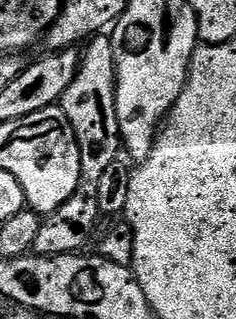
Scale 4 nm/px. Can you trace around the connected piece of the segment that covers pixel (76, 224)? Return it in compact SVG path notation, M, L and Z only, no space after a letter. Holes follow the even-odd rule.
M102 33L88 40L81 55L81 64L75 73L75 81L67 85L60 101L61 112L71 121L71 129L75 129L75 137L81 154L81 184L77 192L65 202L64 210L69 211L73 219L57 217L48 224L47 231L53 234L53 243L42 242L39 247L42 255L71 255L82 250L81 247L93 235L98 218L97 194L99 193L99 177L107 173L107 165L118 162L122 154L121 130L115 105L117 92L117 66L115 65L115 49L112 38ZM82 215L85 219L77 219ZM45 243L45 244L44 244Z

